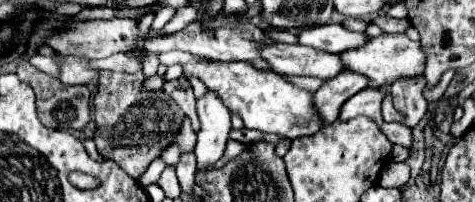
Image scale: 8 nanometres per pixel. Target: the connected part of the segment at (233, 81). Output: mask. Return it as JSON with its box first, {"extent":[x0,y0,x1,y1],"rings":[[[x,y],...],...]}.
{"extent":[158,51,320,139],"rings":[[[170,51],[160,53],[158,61],[166,67],[182,65],[184,75],[198,77],[212,93],[216,93],[232,115],[244,121],[246,129],[258,129],[266,133],[278,133],[286,139],[296,139],[304,135],[314,135],[320,131],[320,117],[312,103],[312,93],[294,87],[284,81],[278,73],[270,69],[256,69],[246,61],[204,61],[202,57],[192,57],[192,53]]]}

